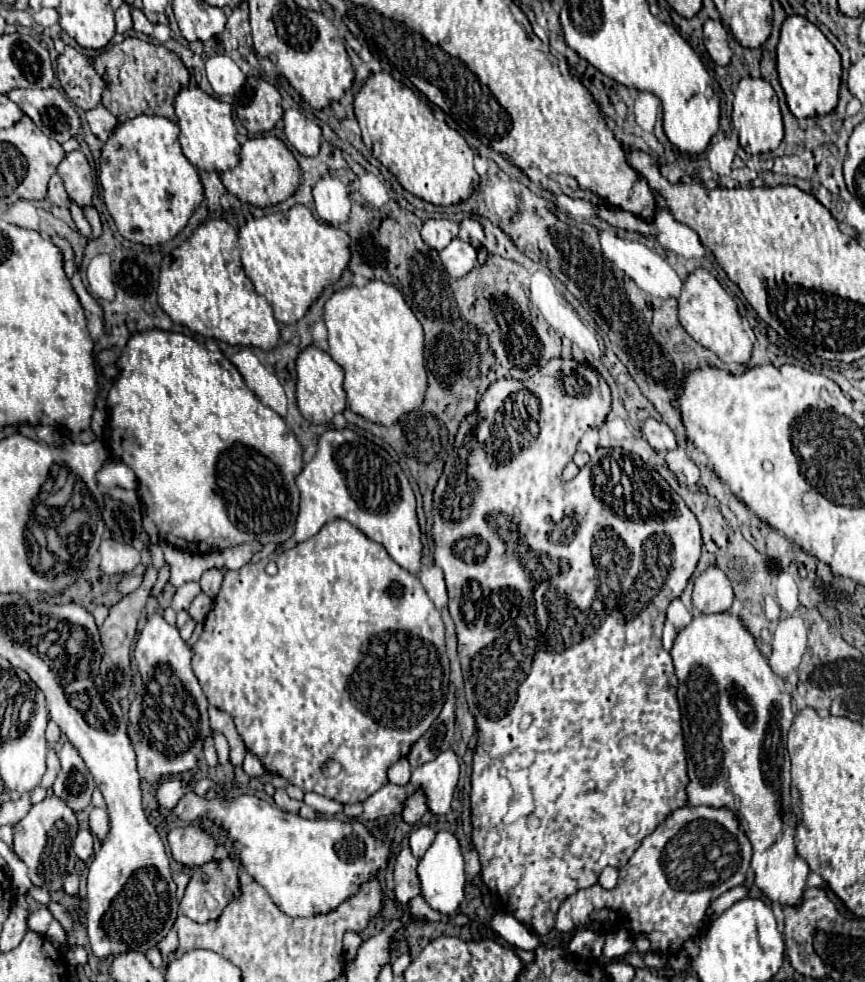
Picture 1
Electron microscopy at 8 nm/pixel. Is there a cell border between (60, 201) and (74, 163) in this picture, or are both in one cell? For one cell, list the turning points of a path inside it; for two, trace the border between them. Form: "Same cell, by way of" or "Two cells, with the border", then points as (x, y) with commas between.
Two cells, with the border (57, 174), (59, 174), (61, 176), (61, 179), (63, 179), (63, 181), (65, 182), (65, 189), (69, 194), (70, 202)

